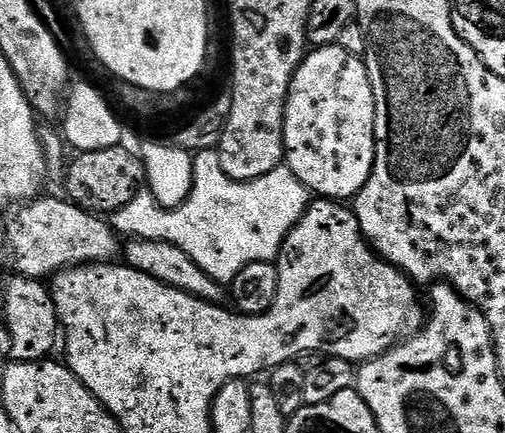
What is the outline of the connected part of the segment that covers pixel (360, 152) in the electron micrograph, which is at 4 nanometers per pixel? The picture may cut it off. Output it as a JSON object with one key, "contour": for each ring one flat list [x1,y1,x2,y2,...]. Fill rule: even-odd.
{"contour":[[340,45,312,48,312,50,306,54,305,60,297,66,297,72,291,81,291,89,289,90,287,105,285,106,285,120,283,121,283,133,281,136,285,142,284,166,289,167,291,173,295,173,297,180,314,196,323,199,332,199,334,201,349,201,359,194,363,189,363,185,367,185,367,181,373,172,375,145,377,144,375,141,375,93,371,89,371,81,365,68,364,58,359,55,347,53,347,49,343,49]]}

